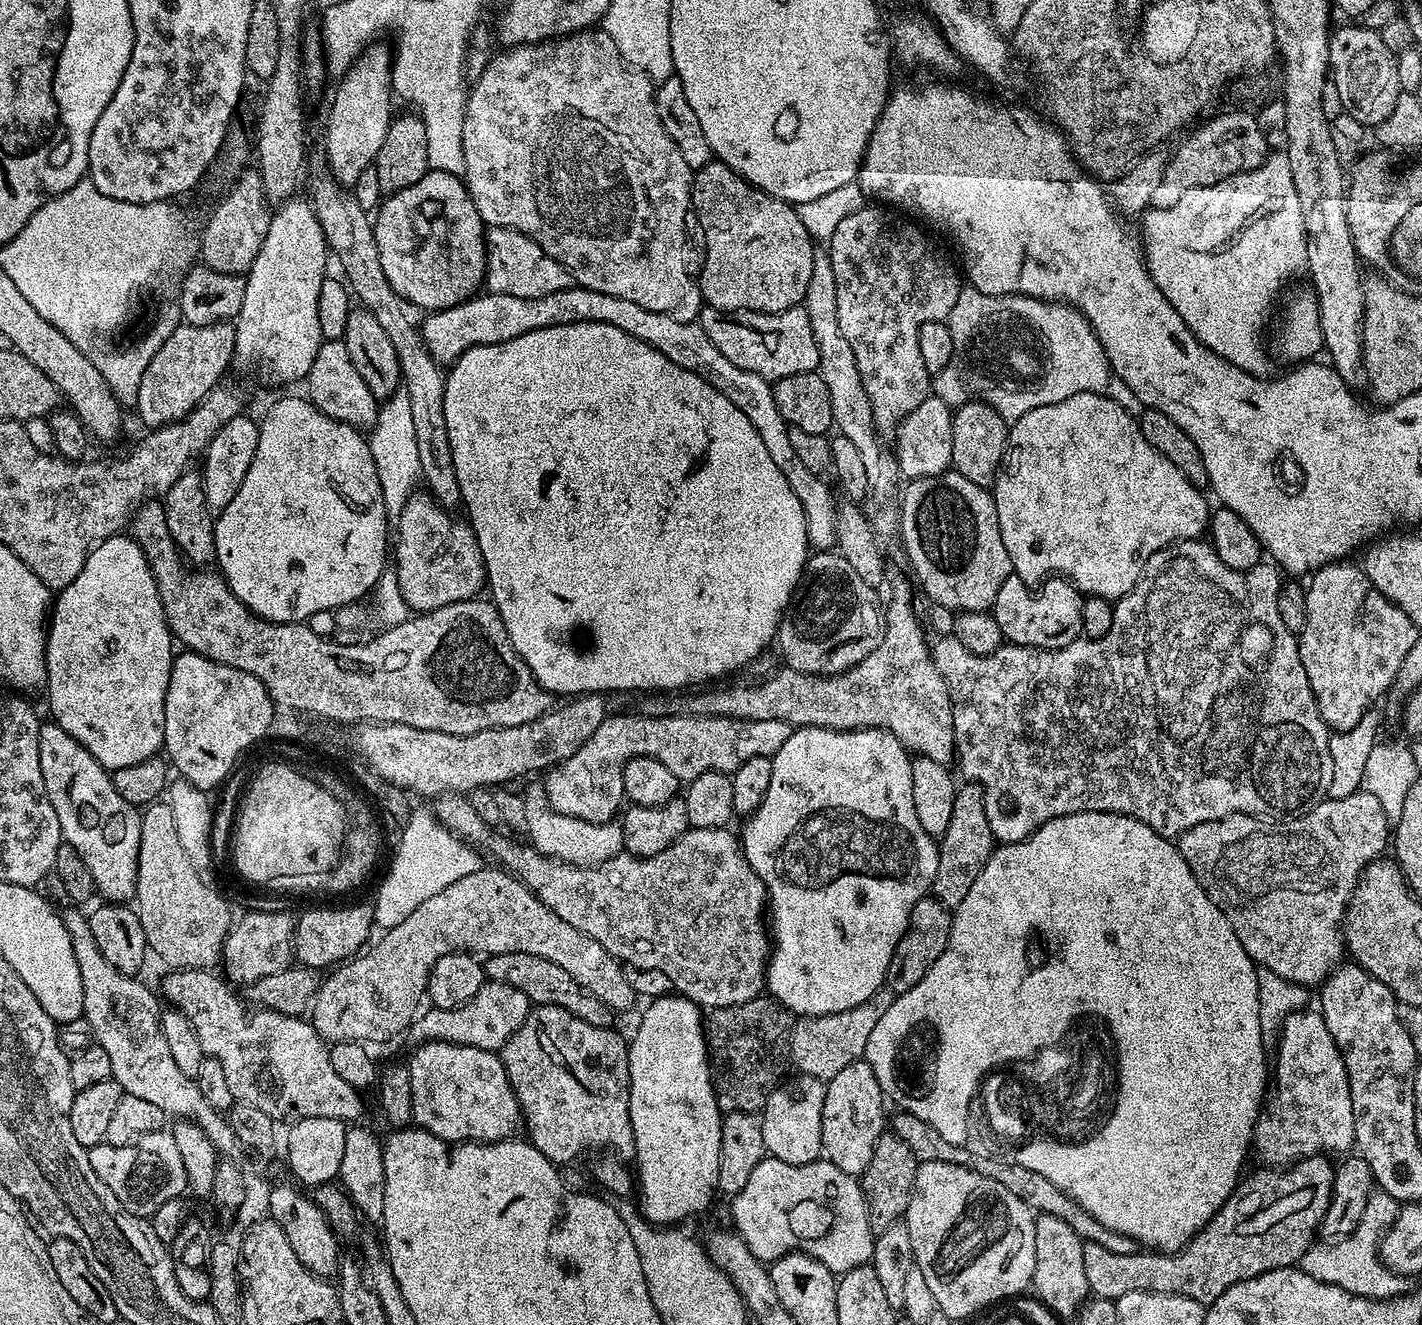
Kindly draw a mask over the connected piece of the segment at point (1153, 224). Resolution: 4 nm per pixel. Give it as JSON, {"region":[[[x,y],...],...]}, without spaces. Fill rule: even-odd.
{"region":[[[1273,151],[1262,166],[1258,166],[1249,172],[1243,172],[1237,176],[1226,178],[1214,186],[1202,186],[1198,190],[1190,190],[1183,198],[1178,198],[1174,206],[1165,208],[1149,207],[1143,213],[1144,228],[1142,227],[1142,247],[1148,265],[1148,273],[1154,278],[1154,282],[1164,292],[1164,297],[1182,314],[1182,322],[1190,326],[1194,338],[1202,342],[1214,354],[1218,354],[1224,360],[1229,360],[1234,366],[1252,373],[1254,376],[1263,377],[1268,368],[1268,360],[1264,357],[1264,319],[1272,312],[1276,304],[1276,295],[1284,288],[1284,283],[1303,269],[1308,263],[1308,236],[1304,233],[1304,219],[1302,218],[1302,205],[1298,202],[1298,190],[1294,190],[1294,178],[1290,174],[1290,162],[1283,151]]]}

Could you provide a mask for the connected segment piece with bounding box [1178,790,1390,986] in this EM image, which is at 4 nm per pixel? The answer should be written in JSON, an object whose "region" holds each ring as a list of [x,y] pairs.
{"region":[[[1363,790],[1350,794],[1341,800],[1325,798],[1302,816],[1284,819],[1242,815],[1227,816],[1221,820],[1202,822],[1198,826],[1186,830],[1178,837],[1178,847],[1182,858],[1186,858],[1186,866],[1190,866],[1194,878],[1198,878],[1198,882],[1202,886],[1202,890],[1206,890],[1210,902],[1214,902],[1214,906],[1218,906],[1218,910],[1222,910],[1222,914],[1226,914],[1226,918],[1230,922],[1230,926],[1234,926],[1234,934],[1238,934],[1238,942],[1242,942],[1246,954],[1250,954],[1252,961],[1260,968],[1278,974],[1278,978],[1286,978],[1290,982],[1305,986],[1323,984],[1328,973],[1341,963],[1346,952],[1342,925],[1344,923],[1344,912],[1348,908],[1348,900],[1352,897],[1352,892],[1356,889],[1356,883],[1360,881],[1360,875],[1364,873],[1366,865],[1371,864],[1374,860],[1381,859],[1385,855],[1384,847],[1387,844],[1389,847],[1390,825],[1386,814],[1382,814],[1382,806],[1379,805],[1378,798],[1374,798],[1374,794]]]}

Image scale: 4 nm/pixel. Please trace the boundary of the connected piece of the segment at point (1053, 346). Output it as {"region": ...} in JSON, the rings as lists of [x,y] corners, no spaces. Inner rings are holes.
{"region":[[[964,286],[961,287],[958,294],[958,302],[954,302],[954,310],[950,310],[946,323],[950,330],[950,338],[954,338],[956,351],[952,353],[950,362],[946,362],[944,369],[935,373],[932,381],[932,392],[938,398],[942,398],[942,402],[946,402],[949,406],[959,406],[969,404],[971,400],[980,400],[983,404],[991,406],[1006,422],[1011,422],[1030,410],[1038,410],[1038,406],[1057,404],[1066,398],[1074,398],[1074,394],[1082,394],[1083,392],[1104,394],[1109,391],[1110,369],[1108,367],[1108,359],[1094,334],[1094,330],[1090,326],[1090,322],[1076,308],[1063,302],[1039,300],[1033,296],[991,296],[990,294],[982,294],[977,288]]]}

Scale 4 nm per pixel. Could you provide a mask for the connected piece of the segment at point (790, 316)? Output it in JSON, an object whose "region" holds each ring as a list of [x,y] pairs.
{"region":[[[701,307],[698,323],[706,330],[706,338],[734,362],[734,366],[742,366],[742,370],[750,370],[750,374],[758,374],[763,380],[775,382],[782,378],[790,378],[794,374],[814,372],[820,367],[818,342],[814,340],[814,330],[810,328],[810,314],[804,307],[791,308],[785,312],[727,312],[717,308]]]}

